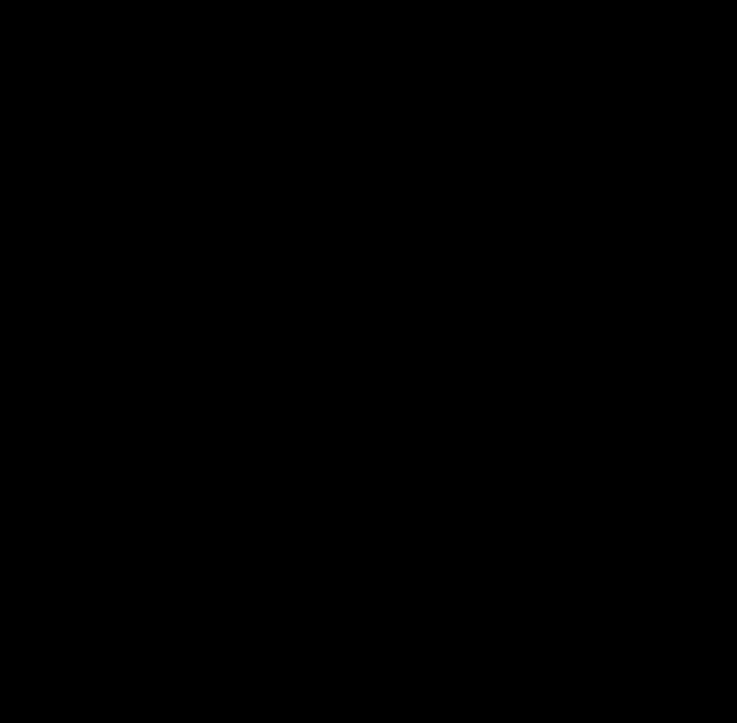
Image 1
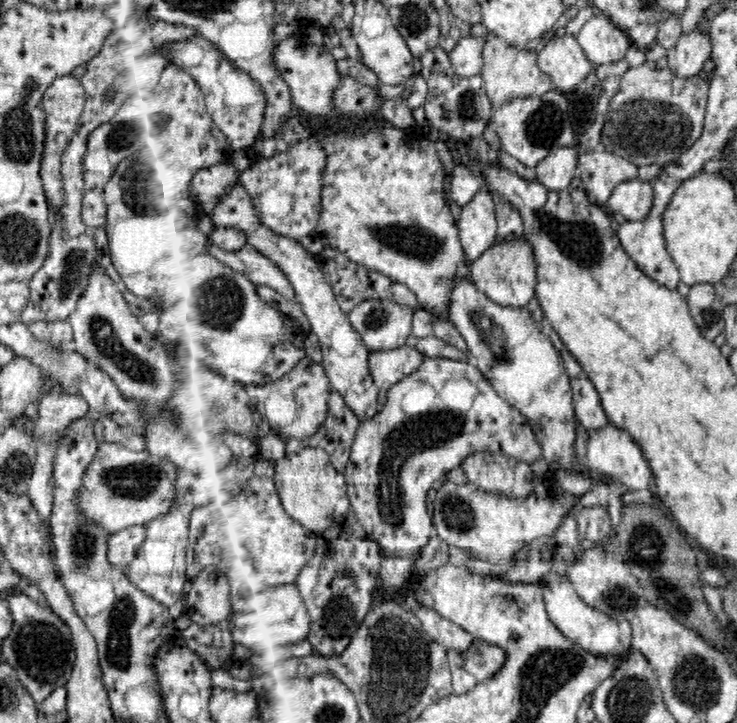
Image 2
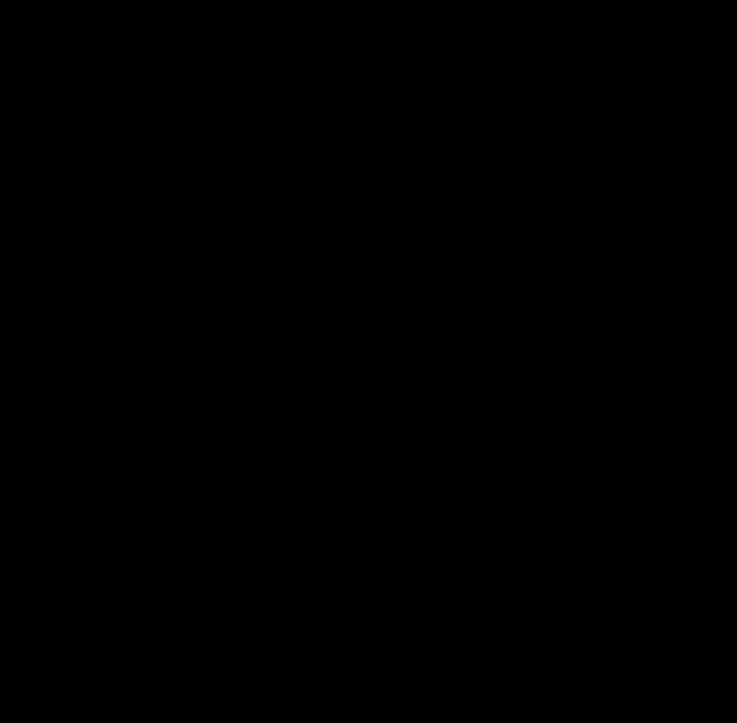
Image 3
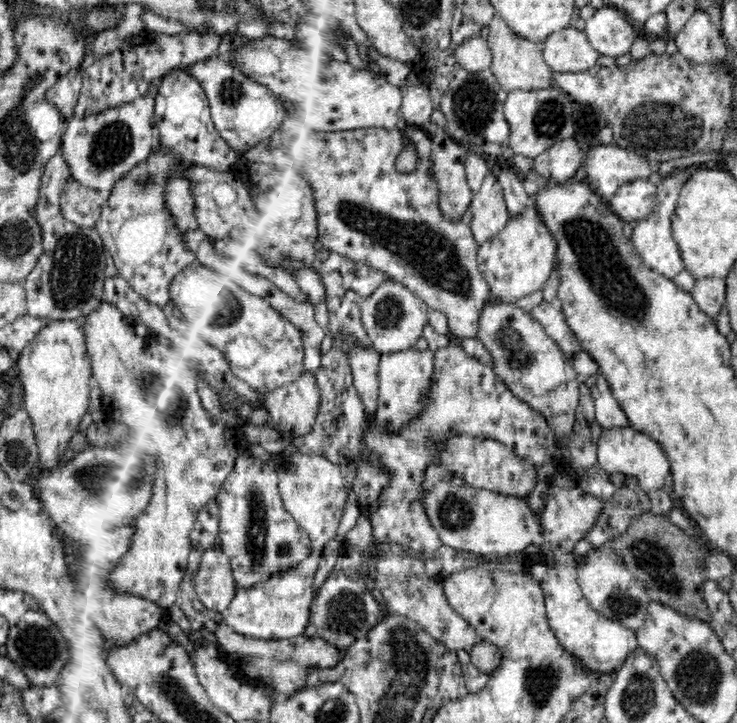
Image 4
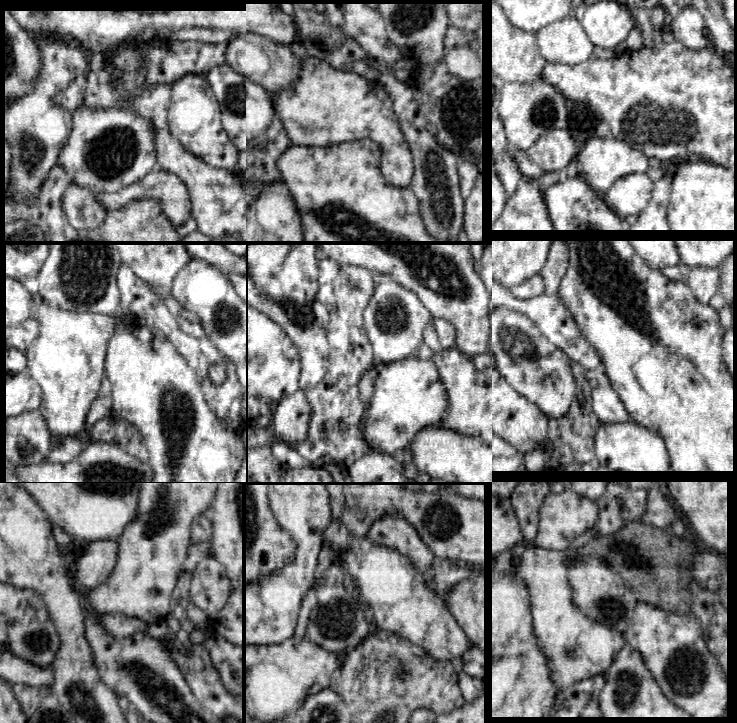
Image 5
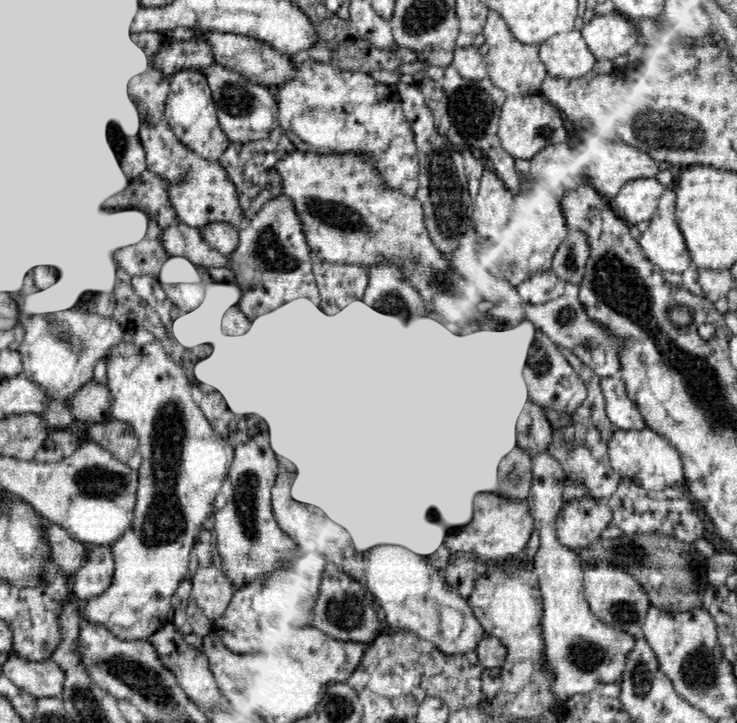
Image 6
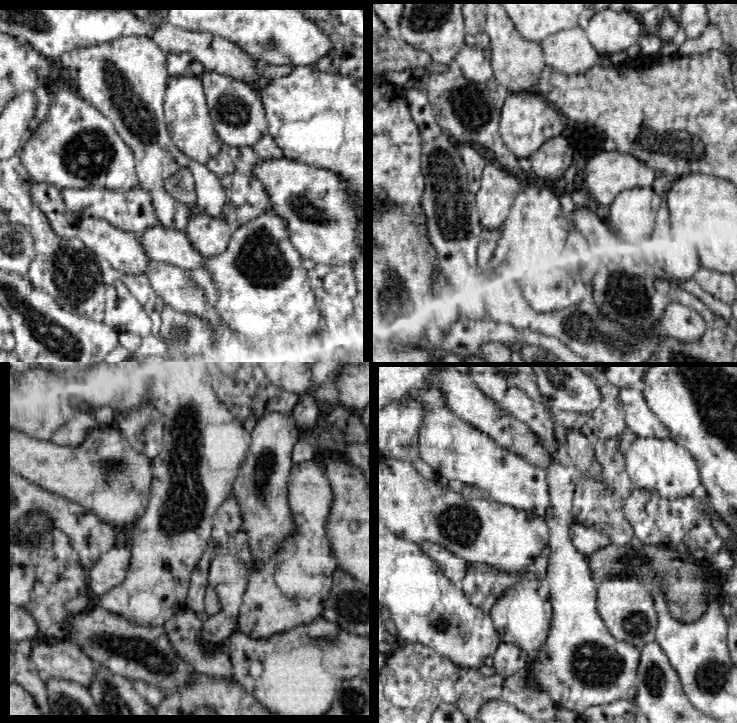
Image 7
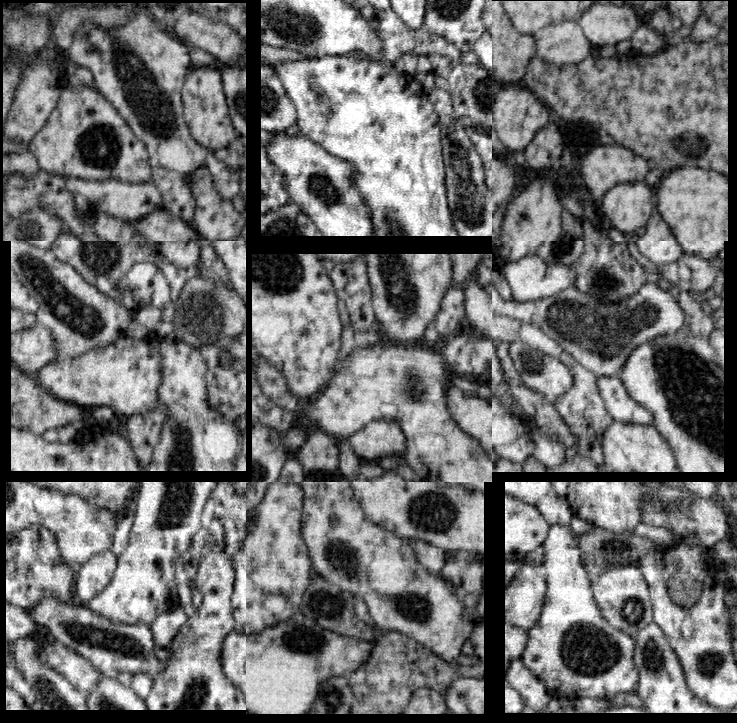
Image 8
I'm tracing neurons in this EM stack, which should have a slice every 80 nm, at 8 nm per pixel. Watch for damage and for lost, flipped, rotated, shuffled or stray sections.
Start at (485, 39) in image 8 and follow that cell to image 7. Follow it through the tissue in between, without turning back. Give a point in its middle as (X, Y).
(474, 65)

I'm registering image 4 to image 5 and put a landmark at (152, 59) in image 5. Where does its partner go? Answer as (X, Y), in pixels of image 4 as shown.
(145, 55)

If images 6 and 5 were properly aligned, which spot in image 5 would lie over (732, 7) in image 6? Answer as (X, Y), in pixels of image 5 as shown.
(725, 2)

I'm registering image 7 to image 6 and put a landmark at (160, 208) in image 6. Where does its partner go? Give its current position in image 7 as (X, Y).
(152, 214)

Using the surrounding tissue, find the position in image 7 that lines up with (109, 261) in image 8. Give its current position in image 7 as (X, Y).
(88, 283)

